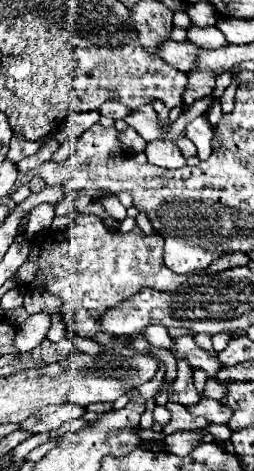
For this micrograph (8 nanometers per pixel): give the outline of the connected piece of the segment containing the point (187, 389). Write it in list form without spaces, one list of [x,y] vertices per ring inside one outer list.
[[[178,358],[178,376],[176,376],[174,388],[172,388],[168,398],[170,398],[170,402],[178,402],[178,404],[184,404],[184,406],[200,400],[200,396],[198,396],[198,392],[194,388],[192,366],[184,358]]]

